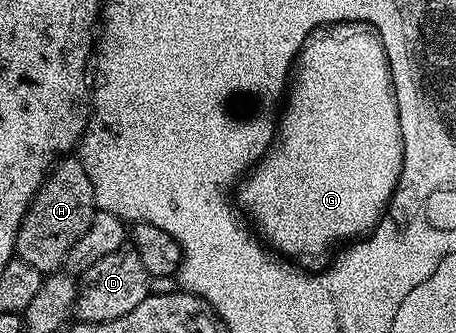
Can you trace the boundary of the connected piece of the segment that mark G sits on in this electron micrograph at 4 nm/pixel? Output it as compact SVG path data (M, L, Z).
M358 25L330 29L330 33L308 39L298 52L281 113L276 121L274 144L250 170L250 178L237 190L236 197L261 240L273 252L282 257L290 252L315 258L338 237L358 233L371 222L377 222L382 215L383 201L390 201L394 192L394 176L399 174L395 121L398 104L382 41L370 37Z

